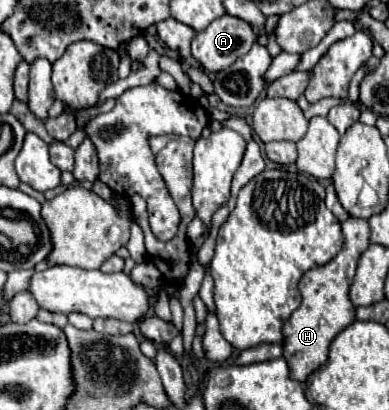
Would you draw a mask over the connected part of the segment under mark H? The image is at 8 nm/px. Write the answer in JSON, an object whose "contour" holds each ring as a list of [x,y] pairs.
{"contour":[[[353,218],[339,222],[343,232],[343,246],[339,254],[327,262],[325,266],[317,266],[303,274],[299,280],[301,290],[301,306],[291,314],[291,318],[283,324],[283,358],[289,362],[293,378],[297,382],[305,382],[307,376],[327,362],[327,352],[331,340],[355,320],[355,306],[349,300],[349,286],[357,268],[357,258],[369,246],[369,222],[365,218]]]}

